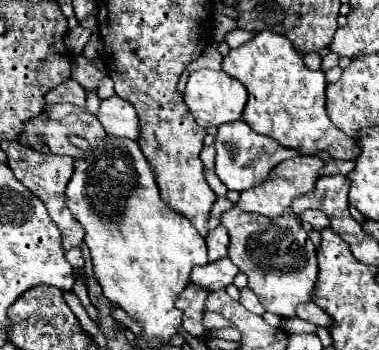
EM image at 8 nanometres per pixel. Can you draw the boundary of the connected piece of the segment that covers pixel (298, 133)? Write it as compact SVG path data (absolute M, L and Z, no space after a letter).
M259 32L253 40L235 48L225 56L223 70L237 78L249 94L243 110L243 122L257 134L277 140L285 148L295 148L301 154L327 152L333 160L355 160L359 148L353 138L345 136L329 120L325 110L325 76L321 70L311 72L301 60L301 54L285 36Z

